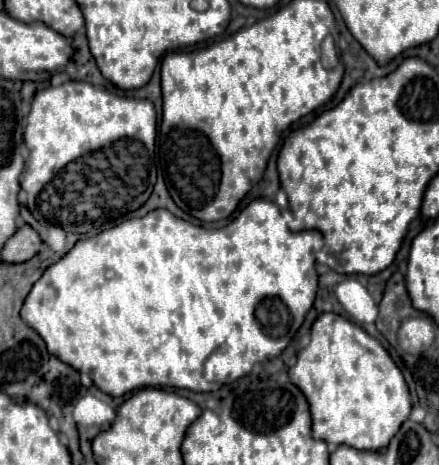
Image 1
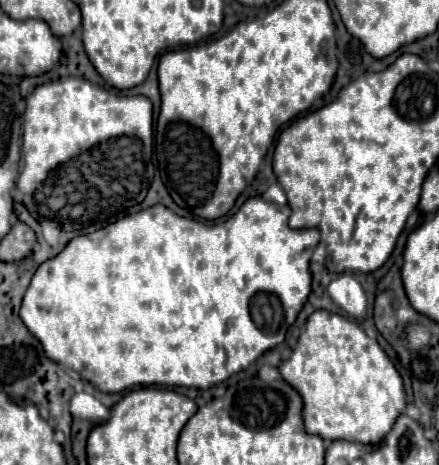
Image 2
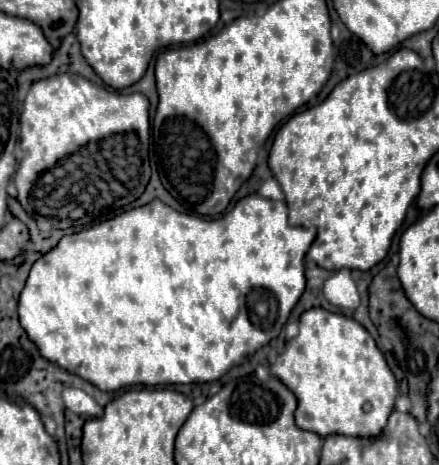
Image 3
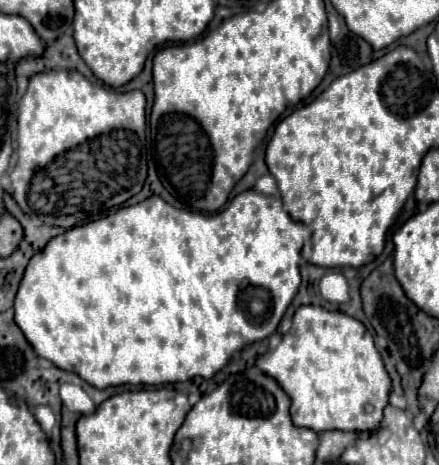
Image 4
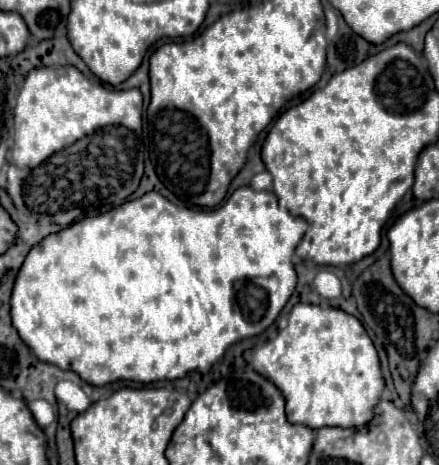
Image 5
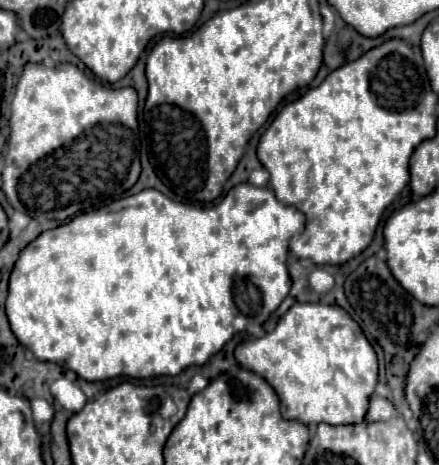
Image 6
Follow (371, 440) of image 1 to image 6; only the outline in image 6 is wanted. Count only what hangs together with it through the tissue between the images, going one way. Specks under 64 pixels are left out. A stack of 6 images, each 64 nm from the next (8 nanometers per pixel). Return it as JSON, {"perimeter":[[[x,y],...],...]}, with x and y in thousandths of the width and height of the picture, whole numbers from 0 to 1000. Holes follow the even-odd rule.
{"perimeter":[[[670,654],[629,710],[547,740],[538,774],[606,813],[642,865],[642,895],[688,912],[820,912],[861,826],[861,770],[820,697],[774,658]]]}

